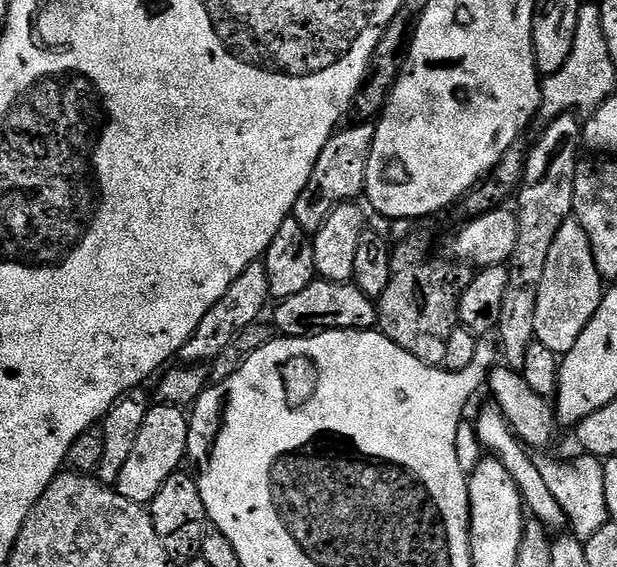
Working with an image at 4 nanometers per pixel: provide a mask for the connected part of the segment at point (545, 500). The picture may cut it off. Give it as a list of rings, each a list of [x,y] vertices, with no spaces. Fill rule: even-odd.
[[[488,403],[488,406],[474,417],[476,434],[480,440],[481,450],[487,451],[491,456],[500,460],[506,469],[510,471],[516,485],[520,488],[520,494],[524,497],[527,512],[537,521],[544,524],[544,528],[549,531],[565,528],[568,525],[568,517],[562,511],[560,499],[555,488],[548,486],[548,481],[544,478],[544,473],[532,462],[533,454],[529,452],[523,441],[517,437],[510,427],[510,423],[502,414],[500,408],[495,403]]]

